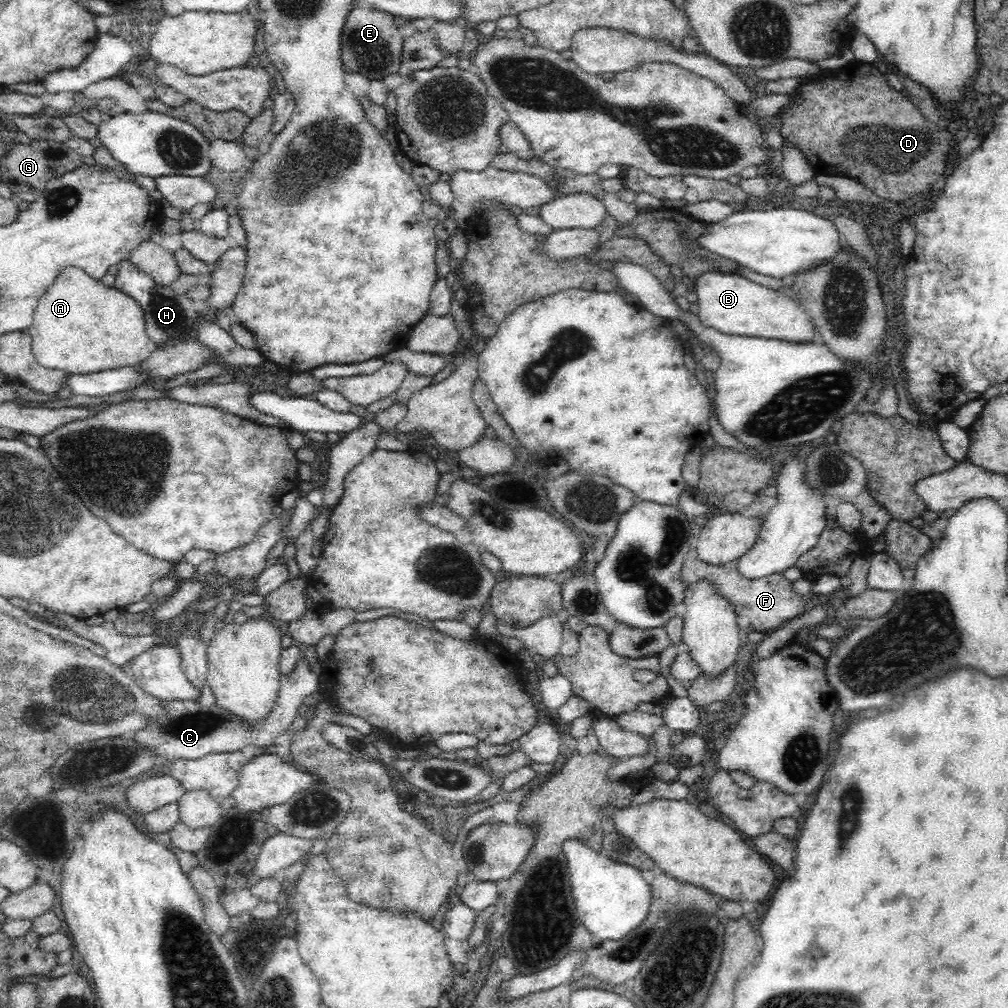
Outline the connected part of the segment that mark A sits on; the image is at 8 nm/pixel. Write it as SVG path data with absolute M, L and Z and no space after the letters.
M68 267L40 297L31 326L31 352L36 362L49 370L66 371L68 375L85 375L91 372L135 367L144 362L153 351L150 337L145 331L145 320L140 304L131 296L113 287L106 287L82 269Z

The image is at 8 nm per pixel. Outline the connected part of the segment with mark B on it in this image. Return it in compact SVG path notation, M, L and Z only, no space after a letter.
M704 272L692 278L700 308L701 323L725 335L752 336L784 340L787 343L811 343L813 323L790 294L764 288L739 275Z

